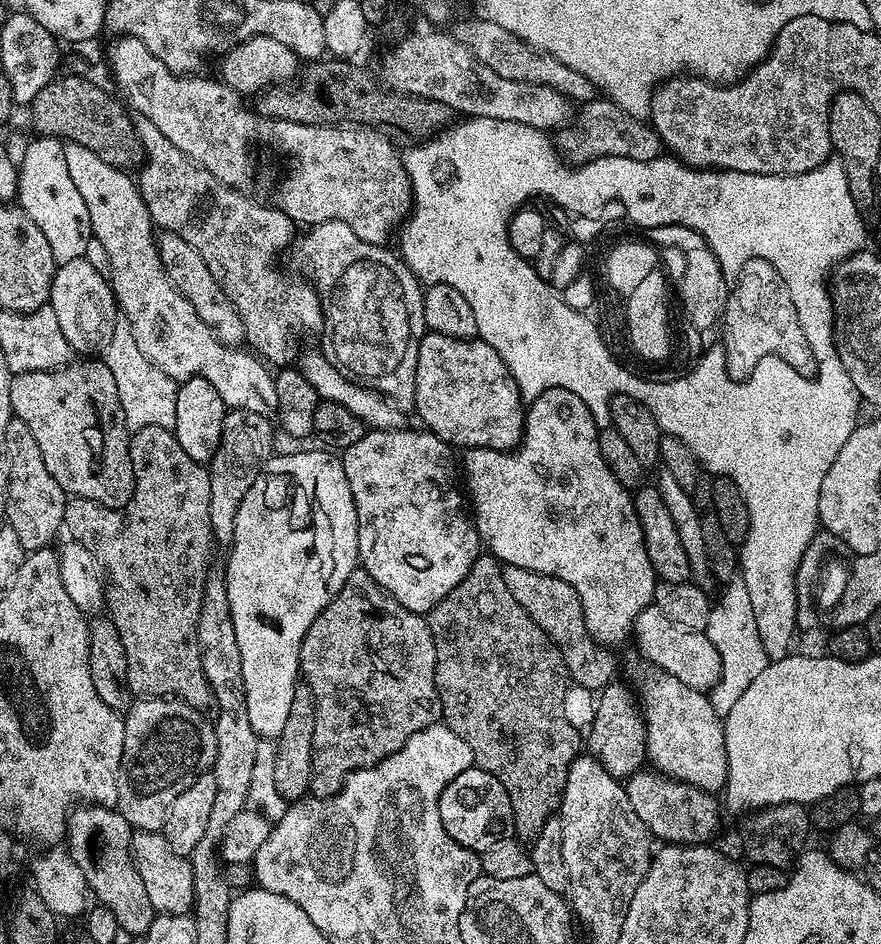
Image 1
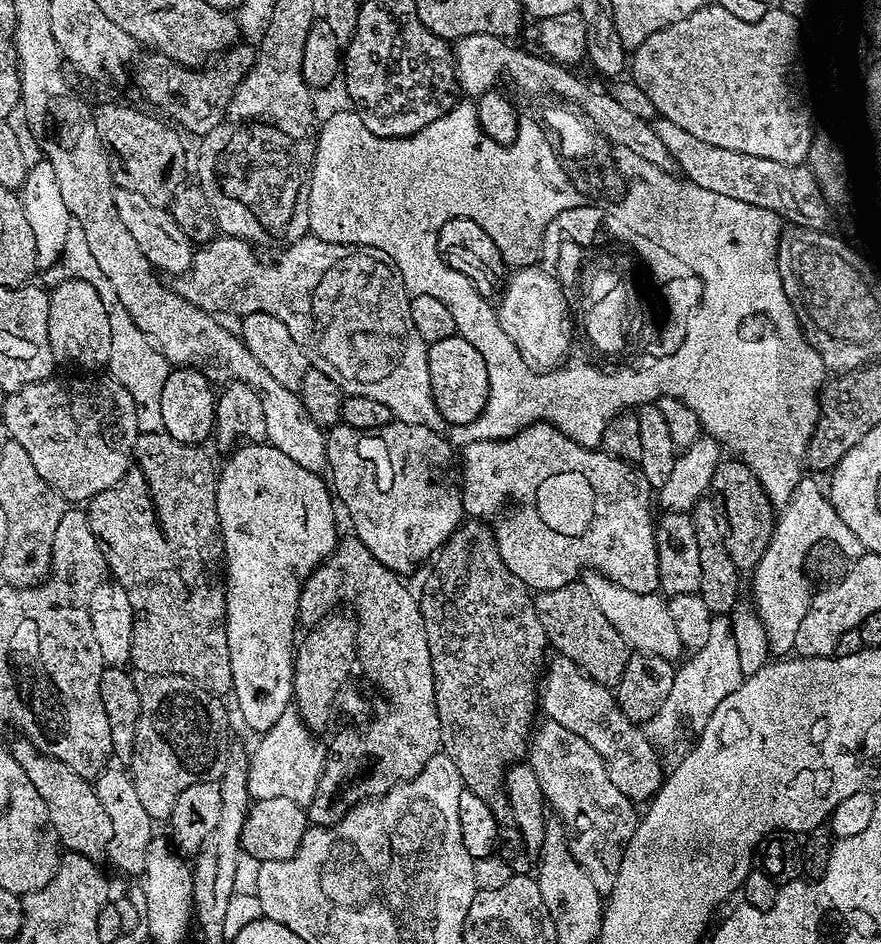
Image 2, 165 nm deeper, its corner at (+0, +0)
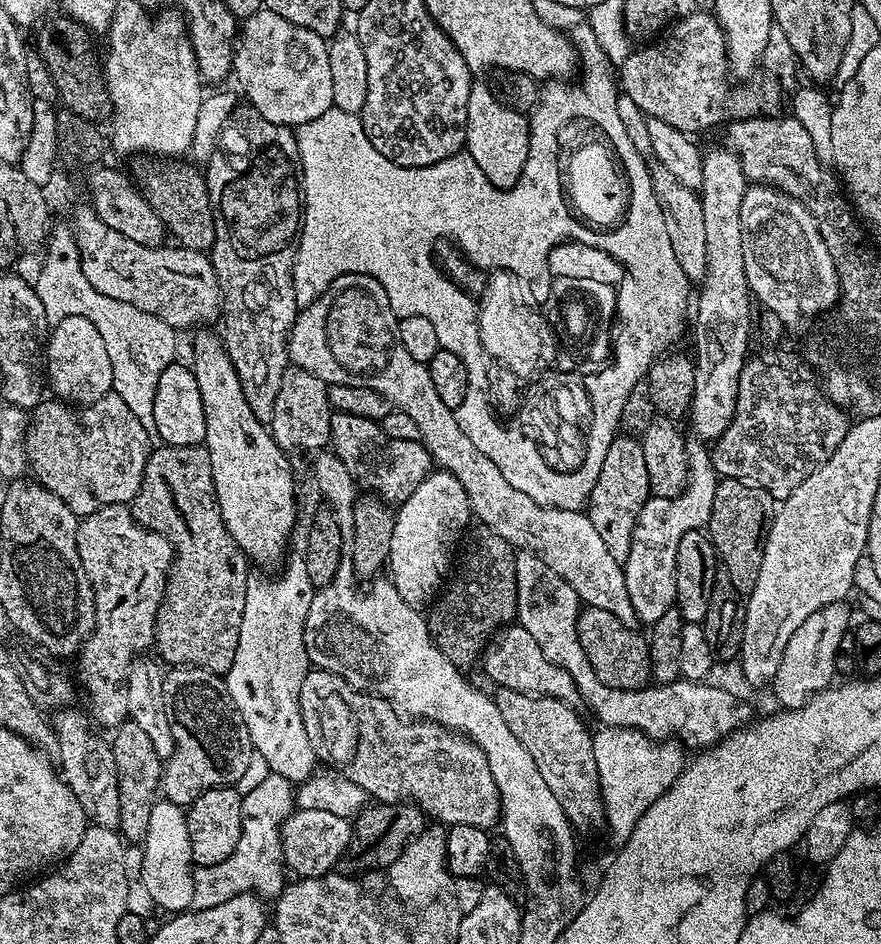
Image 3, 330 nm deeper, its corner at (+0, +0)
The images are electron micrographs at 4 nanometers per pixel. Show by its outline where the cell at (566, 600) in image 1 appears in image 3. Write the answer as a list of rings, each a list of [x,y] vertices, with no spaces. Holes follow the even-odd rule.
[[[585,607],[581,611],[578,618],[578,638],[582,642],[582,650],[586,650],[586,658],[594,674],[598,674],[598,678],[606,686],[630,690],[645,687],[649,683],[652,663],[648,640],[640,637],[636,630],[610,614],[610,610]]]

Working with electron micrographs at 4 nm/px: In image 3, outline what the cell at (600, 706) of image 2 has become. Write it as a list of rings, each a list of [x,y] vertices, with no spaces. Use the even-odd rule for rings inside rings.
[[[518,622],[510,624],[507,628],[501,628],[494,639],[482,653],[482,665],[484,672],[493,680],[496,688],[509,688],[518,690],[527,696],[549,696],[555,700],[561,700],[563,704],[573,706],[581,703],[580,691],[576,688],[574,678],[562,666],[554,666],[546,654],[542,654],[542,646],[526,634],[526,630]]]

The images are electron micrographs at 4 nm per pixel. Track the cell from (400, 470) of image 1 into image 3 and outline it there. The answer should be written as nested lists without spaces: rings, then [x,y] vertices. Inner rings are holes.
[[[333,411],[330,418],[331,451],[350,470],[350,478],[354,478],[357,489],[378,496],[389,506],[404,503],[414,490],[433,471],[434,461],[419,440],[414,442],[398,442],[386,438],[377,421],[370,418],[358,418],[354,414],[342,414]]]

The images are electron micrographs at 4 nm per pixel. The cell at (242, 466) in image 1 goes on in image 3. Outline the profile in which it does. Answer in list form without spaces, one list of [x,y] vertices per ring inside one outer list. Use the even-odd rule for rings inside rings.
[[[252,118],[244,136],[248,145],[233,160],[228,156],[213,155],[206,164],[204,180],[208,184],[214,214],[210,259],[220,287],[224,352],[230,362],[234,362],[234,370],[238,370],[238,382],[242,382],[242,394],[246,394],[254,418],[271,425],[274,398],[278,398],[282,378],[290,367],[288,334],[298,311],[292,263],[296,261],[297,236],[302,223],[302,180],[298,175],[300,151],[296,145],[296,132],[287,124]]]

